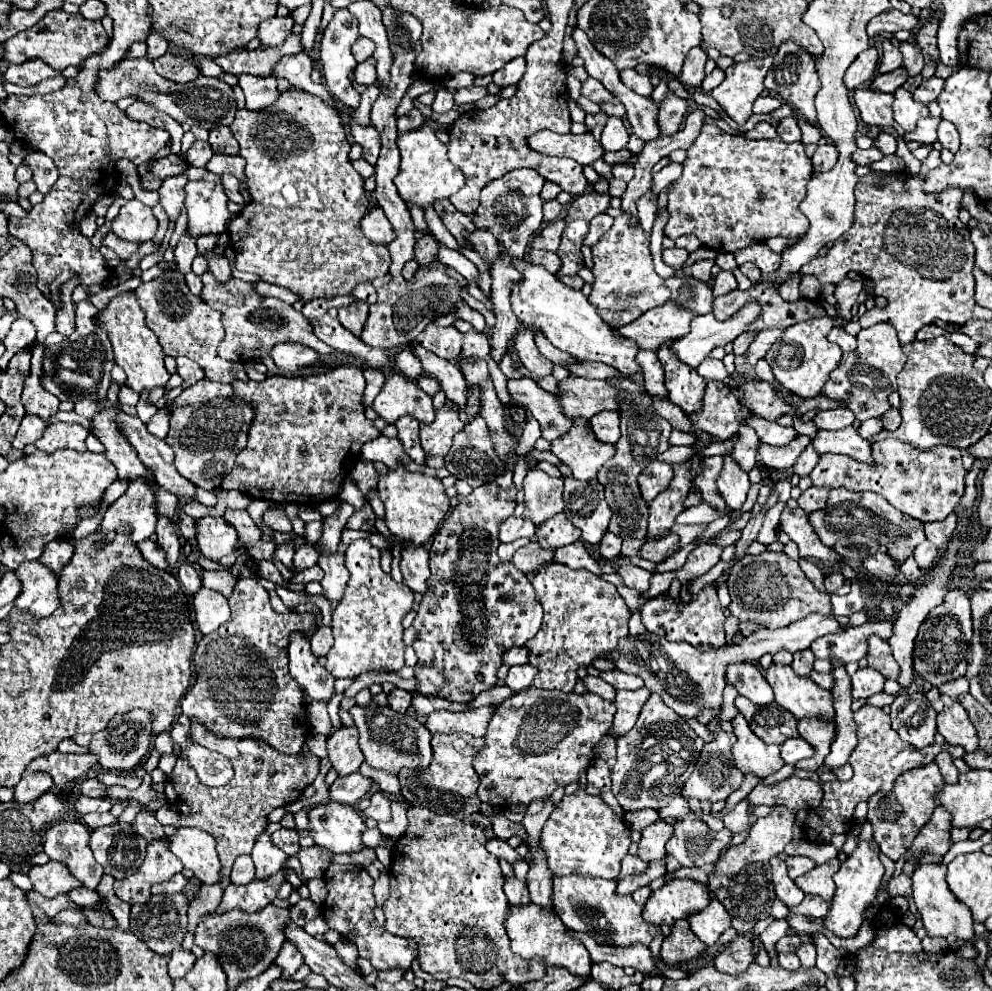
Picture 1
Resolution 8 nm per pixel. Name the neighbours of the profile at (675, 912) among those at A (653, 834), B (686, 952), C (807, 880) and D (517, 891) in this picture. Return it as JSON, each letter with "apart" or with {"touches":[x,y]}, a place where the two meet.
{"A":"apart","B":{"touches":[678,919]},"C":"apart","D":"apart"}

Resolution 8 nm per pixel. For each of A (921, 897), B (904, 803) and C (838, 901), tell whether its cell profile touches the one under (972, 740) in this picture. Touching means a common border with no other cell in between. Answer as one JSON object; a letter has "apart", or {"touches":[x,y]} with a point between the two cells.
{"A":"apart","B":"apart","C":"apart"}

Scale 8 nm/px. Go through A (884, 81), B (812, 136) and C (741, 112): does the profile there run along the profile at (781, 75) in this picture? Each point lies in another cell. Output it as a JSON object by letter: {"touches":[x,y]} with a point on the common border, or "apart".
{"A":"apart","B":{"touches":[807,120]},"C":{"touches":[766,74]}}

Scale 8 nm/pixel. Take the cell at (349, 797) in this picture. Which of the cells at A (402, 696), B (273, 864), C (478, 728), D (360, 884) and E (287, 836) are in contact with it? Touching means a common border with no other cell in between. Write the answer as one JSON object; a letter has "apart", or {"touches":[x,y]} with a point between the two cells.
{"A":"apart","B":"apart","C":"apart","D":"apart","E":"apart"}

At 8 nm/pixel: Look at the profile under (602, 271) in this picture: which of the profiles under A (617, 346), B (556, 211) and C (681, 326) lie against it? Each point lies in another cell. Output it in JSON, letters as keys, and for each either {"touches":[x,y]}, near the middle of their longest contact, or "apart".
{"A":{"touches":[598,313]},"B":"apart","C":{"touches":[642,314]}}

